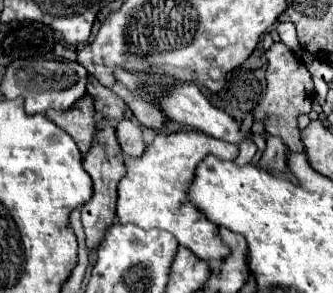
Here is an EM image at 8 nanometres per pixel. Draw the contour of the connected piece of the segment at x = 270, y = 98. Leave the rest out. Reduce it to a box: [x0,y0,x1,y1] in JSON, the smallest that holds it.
[253,41,315,153]

